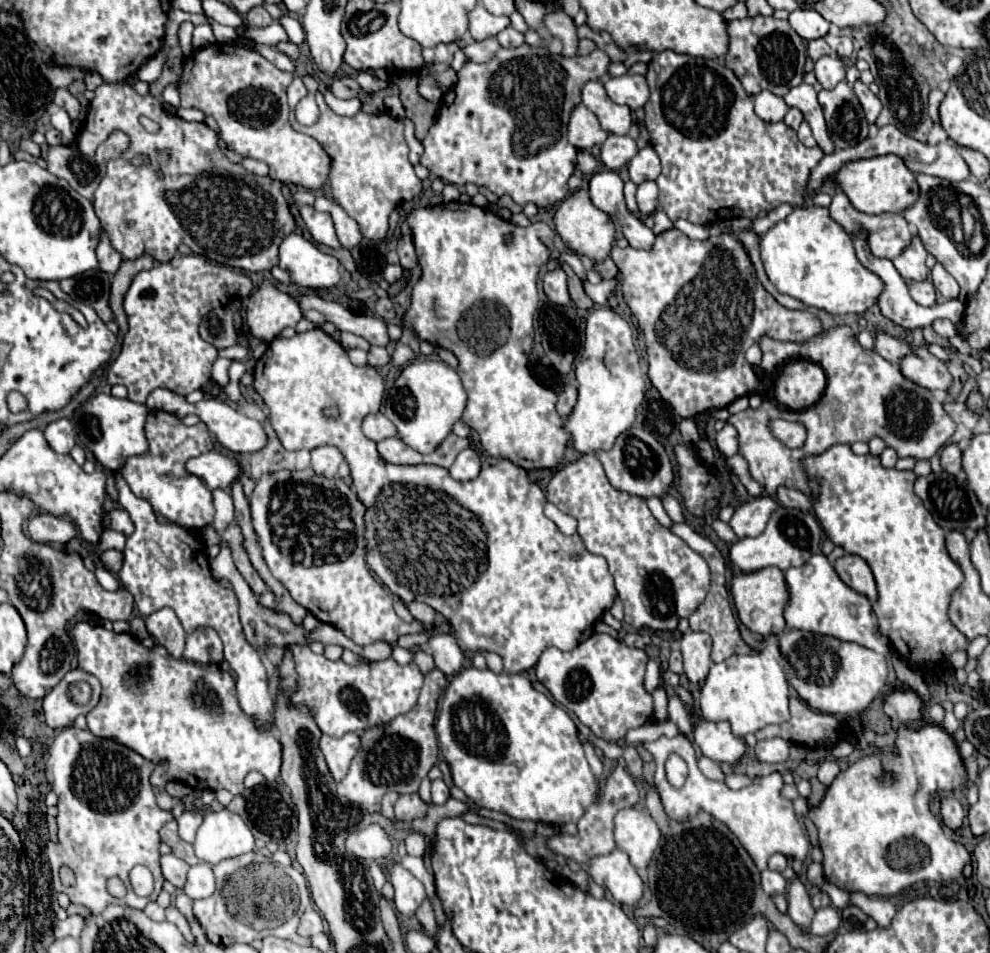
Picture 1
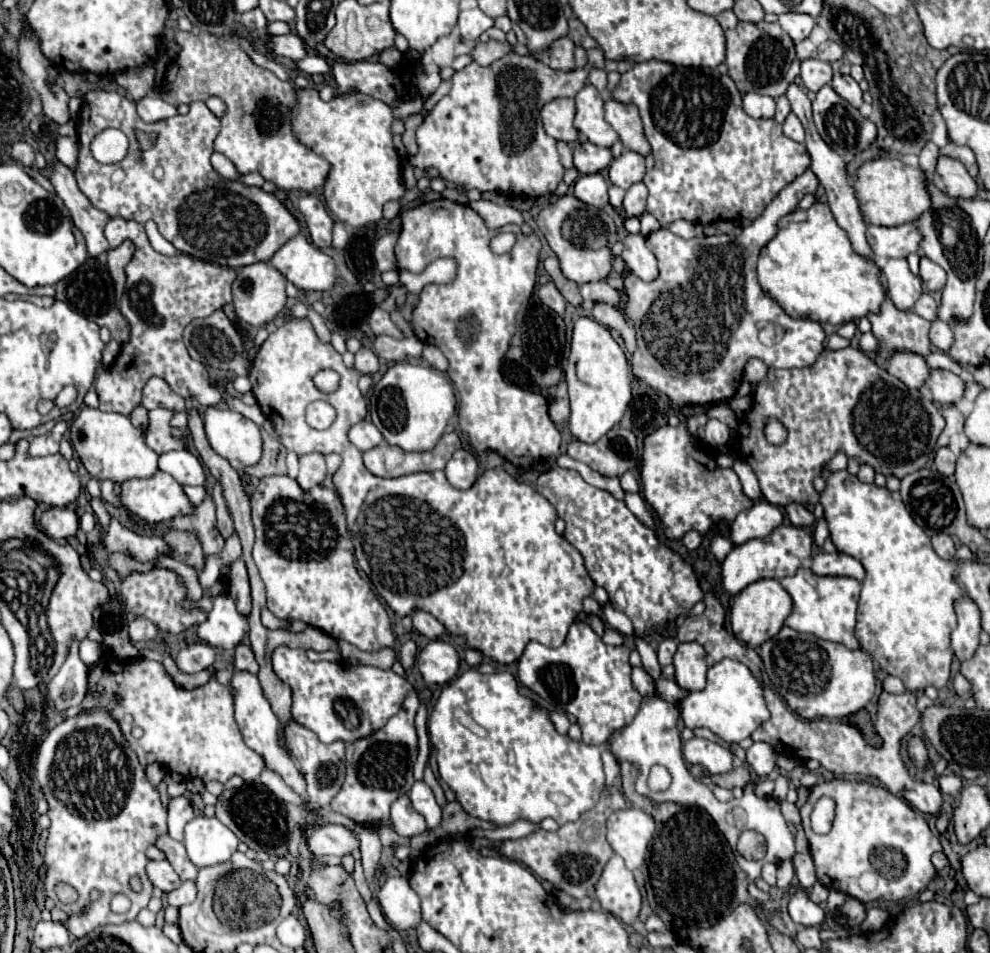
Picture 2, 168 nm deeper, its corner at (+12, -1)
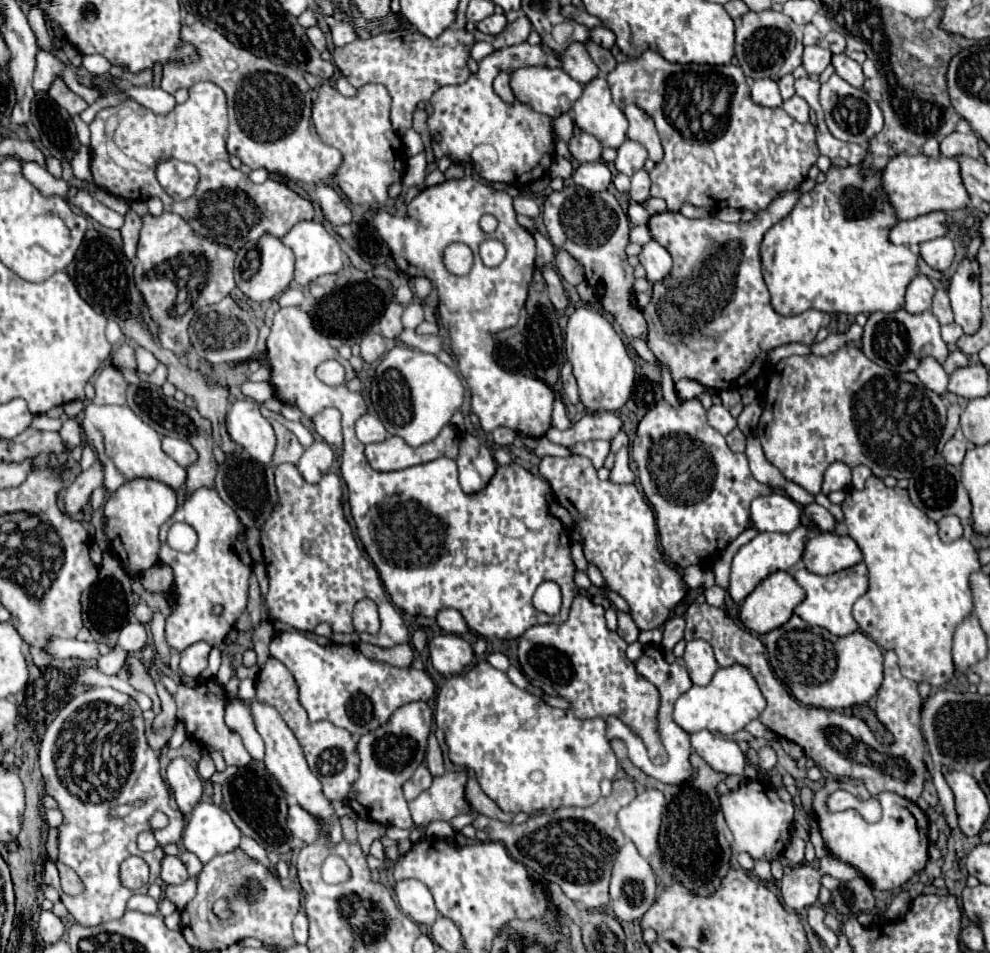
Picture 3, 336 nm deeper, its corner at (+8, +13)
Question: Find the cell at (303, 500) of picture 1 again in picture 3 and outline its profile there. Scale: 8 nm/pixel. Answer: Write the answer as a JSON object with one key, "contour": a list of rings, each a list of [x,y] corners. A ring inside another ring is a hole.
{"contour":[[[290,463],[278,465],[274,473],[276,473],[278,503],[274,505],[274,513],[270,515],[270,521],[266,521],[266,525],[260,529],[262,533],[260,543],[262,543],[264,563],[266,563],[268,581],[270,581],[270,589],[266,595],[266,603],[270,607],[268,619],[282,621],[298,631],[314,631],[318,623],[326,621],[332,625],[336,633],[354,633],[354,623],[352,623],[354,605],[360,599],[372,599],[378,605],[382,627],[376,635],[360,633],[360,639],[378,647],[408,643],[408,629],[404,627],[400,611],[390,603],[376,567],[364,556],[344,517],[340,477],[334,473],[326,473],[318,483],[310,485],[302,479],[296,465],[290,465]]]}

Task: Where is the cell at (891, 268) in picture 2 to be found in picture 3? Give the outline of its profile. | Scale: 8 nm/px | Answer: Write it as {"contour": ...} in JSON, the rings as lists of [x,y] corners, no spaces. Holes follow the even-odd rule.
{"contour":[[[918,273],[918,277],[914,277],[914,281],[910,281],[910,285],[906,289],[904,309],[910,313],[922,313],[922,311],[930,309],[932,295],[934,295],[934,285],[930,283],[930,279],[926,275]]]}

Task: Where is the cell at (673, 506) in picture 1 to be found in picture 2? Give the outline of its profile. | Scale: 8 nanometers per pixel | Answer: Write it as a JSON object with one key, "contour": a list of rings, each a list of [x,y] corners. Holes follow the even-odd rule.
{"contour":[[[626,471],[626,473],[622,475],[620,485],[622,485],[622,489],[624,489],[624,491],[632,491],[632,493],[638,493],[638,491],[640,491],[640,485],[638,485],[636,475],[634,475],[632,471]]]}

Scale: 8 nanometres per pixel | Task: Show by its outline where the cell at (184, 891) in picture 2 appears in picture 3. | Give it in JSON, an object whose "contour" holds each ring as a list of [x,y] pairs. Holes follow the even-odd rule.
{"contour":[[[188,877],[182,885],[168,885],[166,887],[166,899],[170,899],[180,911],[186,907],[186,903],[196,895],[196,879]]]}

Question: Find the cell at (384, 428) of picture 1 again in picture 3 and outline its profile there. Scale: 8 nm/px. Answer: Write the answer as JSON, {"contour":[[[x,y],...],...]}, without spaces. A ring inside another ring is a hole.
{"contour":[[[362,415],[358,421],[356,421],[356,435],[362,443],[378,443],[378,441],[384,441],[388,437],[388,431],[384,429],[382,421],[378,421],[376,415]]]}

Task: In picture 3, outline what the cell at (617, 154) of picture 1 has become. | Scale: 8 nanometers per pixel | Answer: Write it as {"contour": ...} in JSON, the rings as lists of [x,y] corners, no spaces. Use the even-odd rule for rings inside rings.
{"contour":[[[578,133],[570,139],[568,143],[568,149],[572,153],[572,157],[578,161],[578,163],[586,163],[586,161],[598,161],[600,155],[602,155],[602,145],[600,141],[590,135],[590,133]]]}

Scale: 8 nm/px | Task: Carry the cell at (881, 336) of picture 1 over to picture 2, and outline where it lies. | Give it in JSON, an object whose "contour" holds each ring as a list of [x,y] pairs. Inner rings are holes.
{"contour":[[[894,355],[890,363],[886,363],[886,371],[898,377],[910,389],[924,389],[926,379],[930,377],[930,369],[920,355]]]}

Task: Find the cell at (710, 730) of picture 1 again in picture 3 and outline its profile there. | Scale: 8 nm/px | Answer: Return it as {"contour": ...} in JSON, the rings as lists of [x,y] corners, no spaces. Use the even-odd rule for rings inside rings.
{"contour":[[[698,731],[690,735],[692,749],[716,771],[726,775],[742,775],[744,771],[744,753],[738,743],[730,739],[720,739],[710,731]]]}

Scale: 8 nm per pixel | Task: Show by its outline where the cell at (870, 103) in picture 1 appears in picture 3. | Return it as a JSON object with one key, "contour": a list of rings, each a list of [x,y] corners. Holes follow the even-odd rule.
{"contour":[[[844,53],[834,55],[834,57],[832,57],[832,65],[834,65],[836,73],[838,73],[846,83],[850,83],[852,87],[858,87],[858,89],[860,89],[860,87],[864,85],[862,67],[860,67],[854,59],[850,59],[848,55],[844,55]]]}

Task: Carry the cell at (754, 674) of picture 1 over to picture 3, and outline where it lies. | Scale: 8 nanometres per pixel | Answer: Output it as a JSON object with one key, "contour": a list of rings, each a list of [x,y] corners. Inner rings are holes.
{"contour":[[[730,665],[730,667],[720,667],[714,673],[710,685],[690,687],[690,691],[686,691],[676,701],[674,721],[686,733],[708,729],[708,731],[722,731],[726,735],[732,735],[744,729],[746,723],[756,719],[762,713],[762,709],[766,709],[766,699],[762,697],[762,691],[758,689],[758,683],[754,681],[750,669],[746,669],[746,665]]]}

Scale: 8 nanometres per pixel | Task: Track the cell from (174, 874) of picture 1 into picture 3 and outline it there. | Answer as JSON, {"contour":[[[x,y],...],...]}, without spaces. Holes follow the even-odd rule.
{"contour":[[[164,855],[160,877],[168,885],[178,885],[188,879],[188,871],[186,871],[186,865],[182,865],[182,861],[176,855]]]}

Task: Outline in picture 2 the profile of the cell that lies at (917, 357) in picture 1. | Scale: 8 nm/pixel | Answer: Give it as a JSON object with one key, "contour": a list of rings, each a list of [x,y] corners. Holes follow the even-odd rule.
{"contour":[[[930,371],[930,397],[940,405],[954,405],[964,397],[964,381],[950,371]]]}

